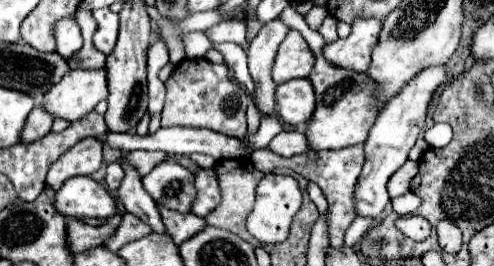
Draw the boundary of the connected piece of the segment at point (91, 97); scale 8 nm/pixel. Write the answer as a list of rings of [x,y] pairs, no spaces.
[[[70,70],[58,84],[54,84],[42,98],[44,110],[52,118],[74,122],[88,112],[100,100],[108,98],[106,70]]]

